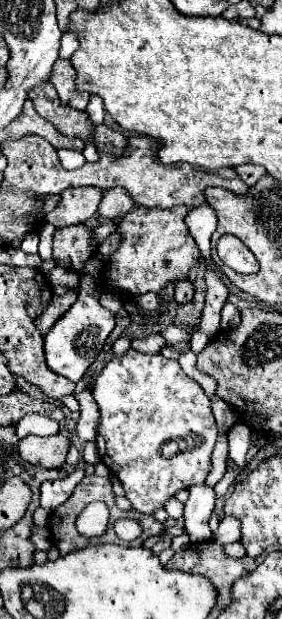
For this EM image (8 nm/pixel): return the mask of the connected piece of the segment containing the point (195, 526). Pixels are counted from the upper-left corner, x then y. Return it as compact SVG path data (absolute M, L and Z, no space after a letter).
M197 485L189 489L191 495L185 503L185 533L191 537L191 541L209 541L211 529L209 519L215 505L215 493L211 487Z

